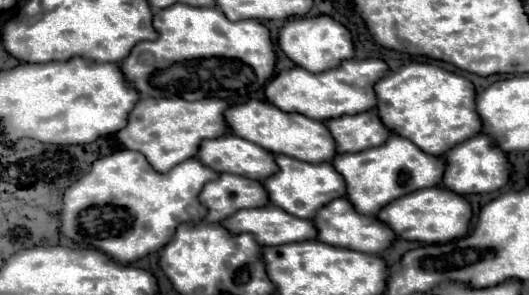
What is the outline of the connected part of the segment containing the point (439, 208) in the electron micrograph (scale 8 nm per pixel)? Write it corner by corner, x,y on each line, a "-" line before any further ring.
430,187
430,189
420,189
392,201
384,209
380,209
376,217
380,217
380,221
388,221
388,225
396,229
396,237
402,237
406,241
448,243
468,233
472,209
464,197
442,187

